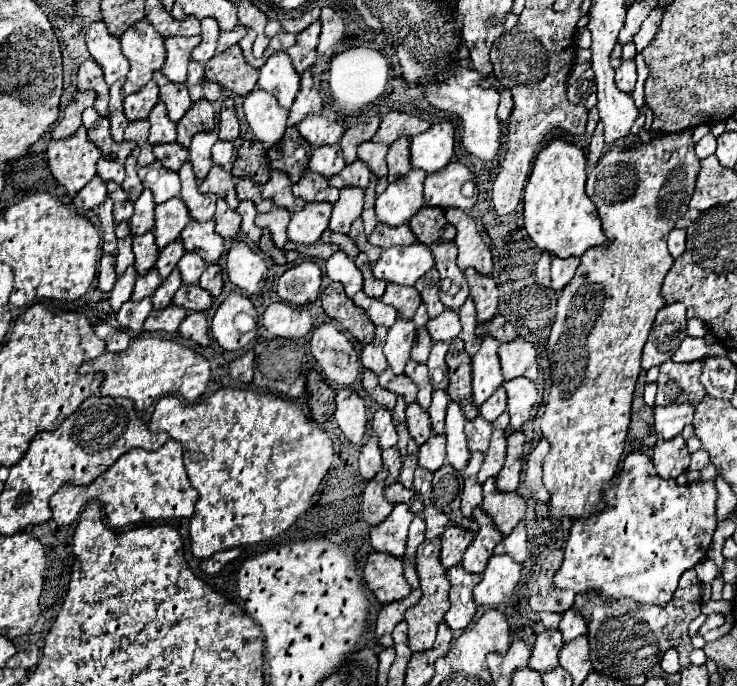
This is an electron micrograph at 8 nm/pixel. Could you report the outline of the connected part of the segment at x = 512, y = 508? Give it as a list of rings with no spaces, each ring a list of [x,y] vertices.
[[[490,478],[484,482],[484,500],[482,510],[492,516],[496,528],[508,536],[526,514],[526,502],[516,492],[500,492],[496,488],[496,480]]]

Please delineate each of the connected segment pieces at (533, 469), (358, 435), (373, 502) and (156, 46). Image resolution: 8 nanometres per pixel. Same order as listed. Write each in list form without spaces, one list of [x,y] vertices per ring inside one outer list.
[[[546,439],[540,440],[538,446],[530,452],[528,462],[526,462],[526,486],[540,498],[540,500],[548,500],[548,492],[542,484],[542,460],[548,454],[550,444]]]
[[[340,388],[336,392],[334,420],[352,444],[360,444],[366,432],[366,422],[368,422],[364,400],[354,390]]]
[[[386,468],[384,472],[380,472],[374,480],[366,482],[364,486],[364,494],[362,494],[362,504],[360,504],[360,510],[362,510],[362,518],[364,522],[368,522],[370,526],[378,526],[380,522],[386,520],[386,516],[392,512],[392,504],[384,498],[384,482],[386,482]]]
[[[140,20],[134,28],[124,32],[120,42],[122,52],[130,62],[130,72],[122,88],[122,94],[128,96],[140,92],[152,80],[152,74],[156,70],[162,70],[162,64],[166,60],[166,48],[164,40],[158,36],[148,20]]]

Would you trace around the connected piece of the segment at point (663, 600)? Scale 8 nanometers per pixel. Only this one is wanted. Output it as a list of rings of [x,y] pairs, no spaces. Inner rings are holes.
[[[642,452],[626,456],[618,474],[618,484],[604,492],[606,510],[592,514],[586,520],[572,524],[570,538],[564,548],[564,562],[554,576],[554,584],[560,590],[582,592],[596,588],[602,598],[632,598],[640,604],[668,604],[678,586],[680,576],[706,560],[716,530],[716,500],[718,490],[714,480],[696,480],[686,486],[678,486],[674,480],[664,480],[654,470],[652,460]]]

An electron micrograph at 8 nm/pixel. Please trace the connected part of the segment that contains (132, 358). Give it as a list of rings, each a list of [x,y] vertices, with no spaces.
[[[152,336],[136,338],[122,354],[102,354],[100,358],[80,366],[80,372],[102,372],[104,382],[100,386],[102,396],[130,398],[136,410],[146,410],[154,400],[162,396],[178,396],[186,402],[196,402],[210,380],[210,364],[206,358],[198,356],[194,350],[174,342]]]

